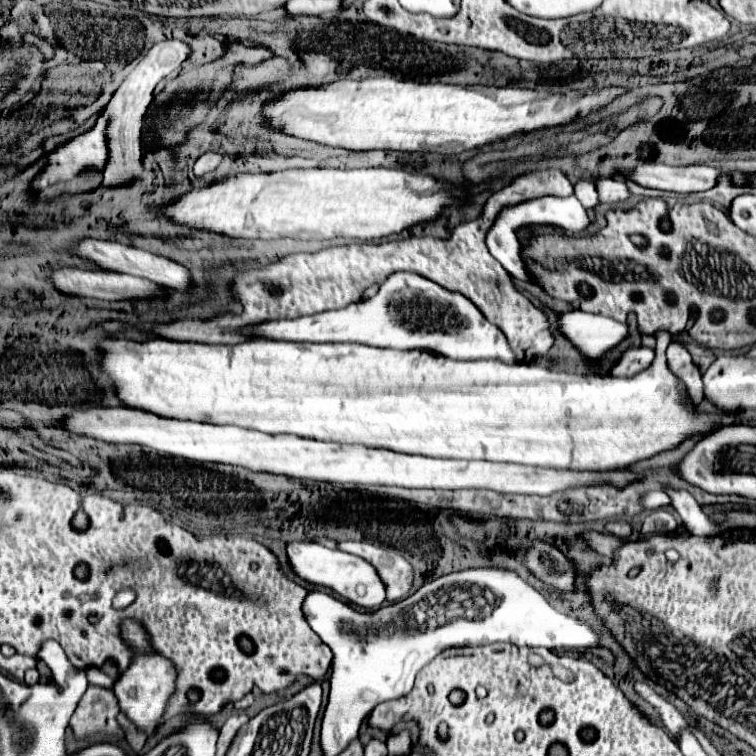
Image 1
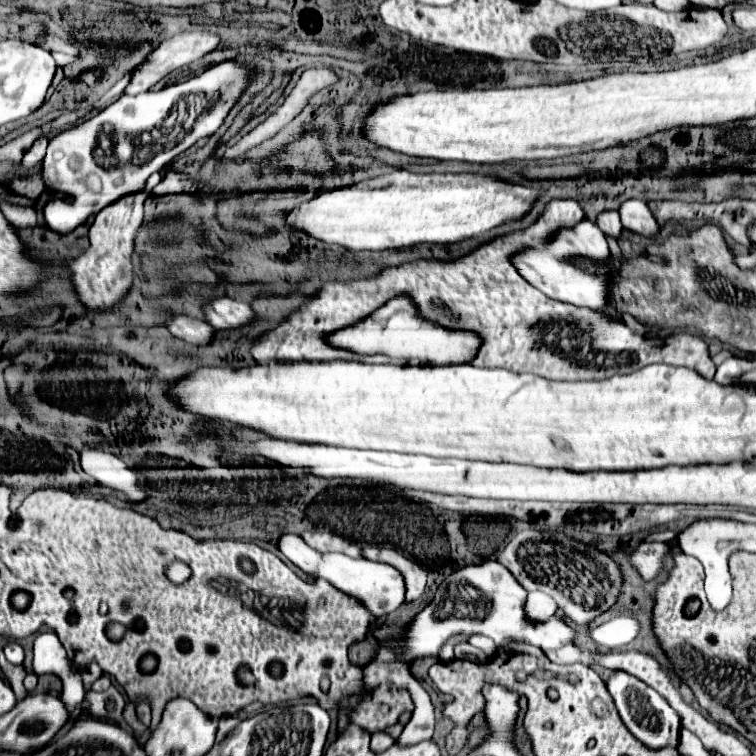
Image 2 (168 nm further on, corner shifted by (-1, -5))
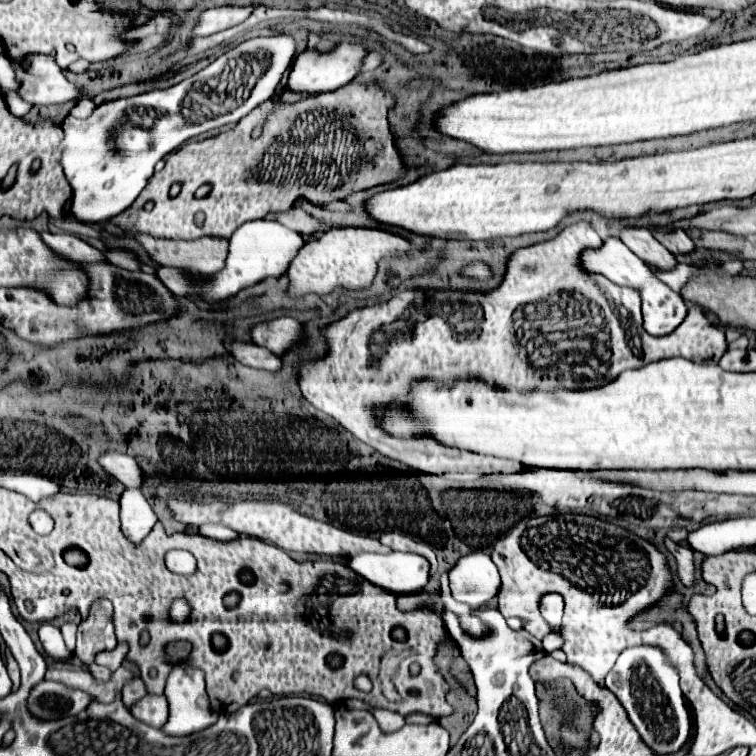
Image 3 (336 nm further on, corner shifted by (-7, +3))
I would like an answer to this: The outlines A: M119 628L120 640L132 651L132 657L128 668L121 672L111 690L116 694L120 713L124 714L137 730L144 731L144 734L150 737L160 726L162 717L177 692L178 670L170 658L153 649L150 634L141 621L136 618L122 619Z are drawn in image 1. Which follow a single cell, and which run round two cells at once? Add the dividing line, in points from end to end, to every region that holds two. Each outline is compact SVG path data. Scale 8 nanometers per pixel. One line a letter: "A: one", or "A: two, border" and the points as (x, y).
A: one

